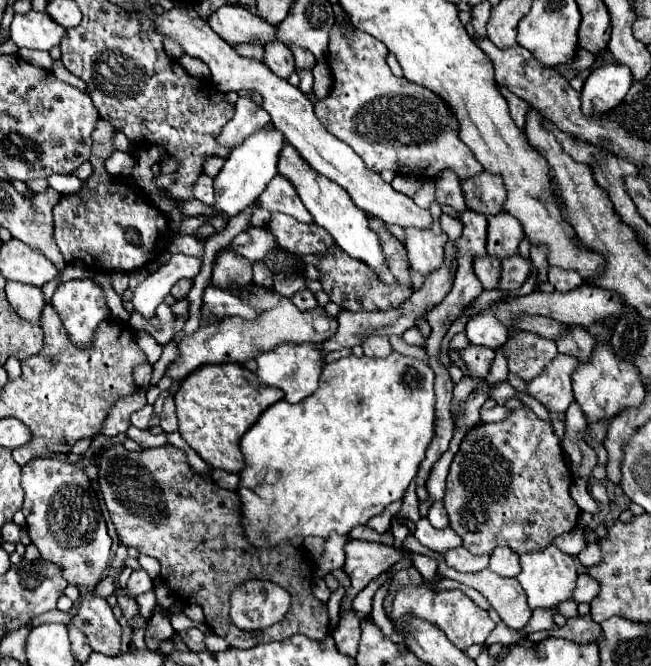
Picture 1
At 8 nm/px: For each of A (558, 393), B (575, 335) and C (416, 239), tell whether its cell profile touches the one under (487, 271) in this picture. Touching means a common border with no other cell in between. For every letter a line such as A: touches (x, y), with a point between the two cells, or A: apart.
A: apart
B: apart
C: apart

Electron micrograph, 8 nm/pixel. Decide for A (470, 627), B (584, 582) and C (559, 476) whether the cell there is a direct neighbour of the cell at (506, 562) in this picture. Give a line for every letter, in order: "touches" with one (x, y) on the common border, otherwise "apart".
A: apart
B: apart
C: touches (507, 546)

